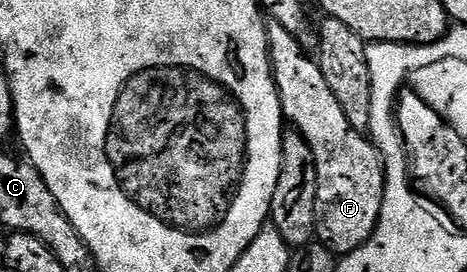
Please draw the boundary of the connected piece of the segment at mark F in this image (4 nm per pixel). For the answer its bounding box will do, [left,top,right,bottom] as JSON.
[266,21,386,256]

